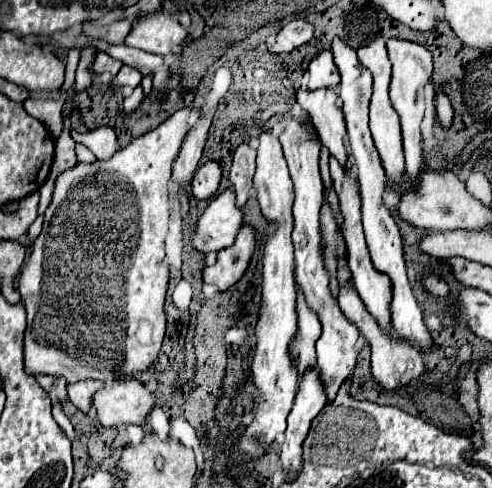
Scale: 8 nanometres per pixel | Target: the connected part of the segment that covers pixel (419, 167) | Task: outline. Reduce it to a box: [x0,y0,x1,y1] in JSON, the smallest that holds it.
[386,38,432,184]

